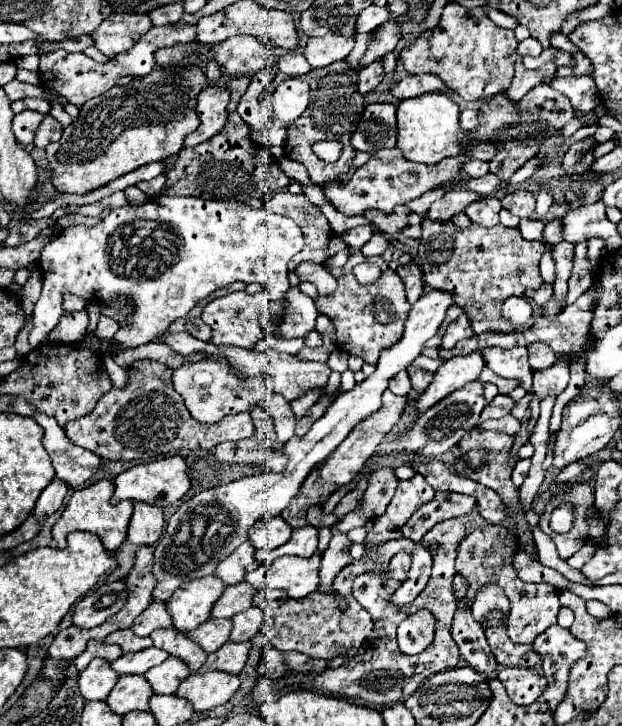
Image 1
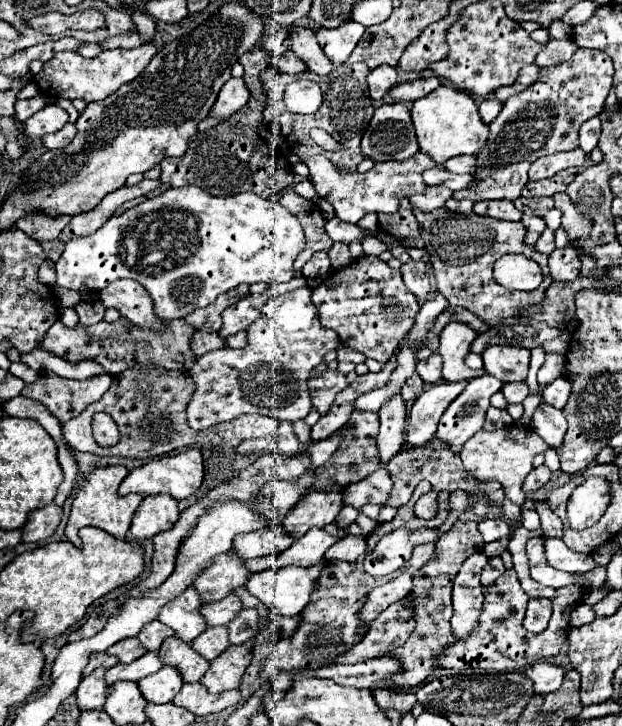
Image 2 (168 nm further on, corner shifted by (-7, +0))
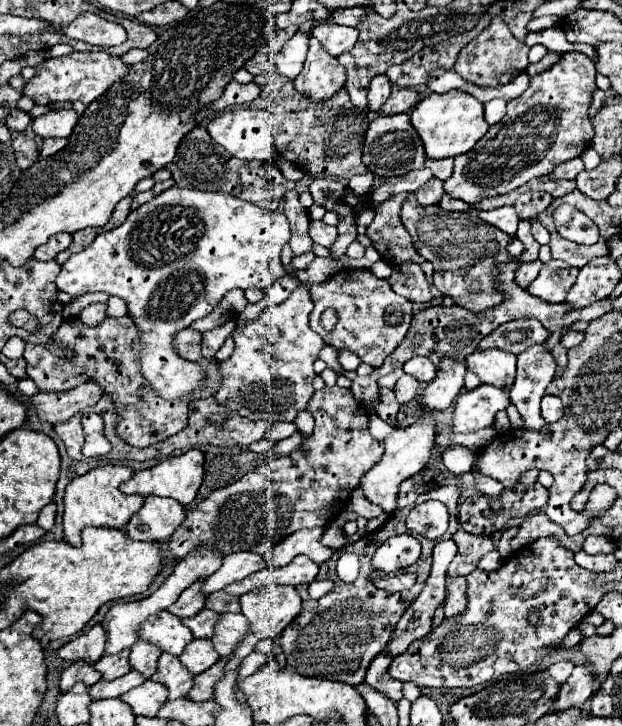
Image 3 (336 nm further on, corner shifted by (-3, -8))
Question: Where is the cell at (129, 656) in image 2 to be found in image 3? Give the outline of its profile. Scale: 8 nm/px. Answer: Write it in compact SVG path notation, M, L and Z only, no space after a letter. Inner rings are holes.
M123 650L119 654L105 654L95 664L95 670L101 672L101 680L115 680L131 670L127 658L129 658L129 650Z

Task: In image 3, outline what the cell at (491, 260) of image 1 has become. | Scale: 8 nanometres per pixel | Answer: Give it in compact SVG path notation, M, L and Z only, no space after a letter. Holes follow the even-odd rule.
M413 192L407 194L407 200L401 206L401 222L407 228L407 232L413 238L415 250L429 260L435 266L433 284L443 294L449 294L455 304L467 306L467 310L485 310L487 306L497 306L503 300L503 292L495 290L495 276L497 276L497 264L511 260L507 252L507 244L511 242L511 236L503 234L501 230L495 230L495 226L487 226L475 212L447 212L441 206L421 206Z

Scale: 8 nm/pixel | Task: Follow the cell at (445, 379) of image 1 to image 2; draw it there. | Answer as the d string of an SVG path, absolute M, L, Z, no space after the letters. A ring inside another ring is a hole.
M469 380L459 382L441 382L433 388L425 390L413 404L411 416L409 416L409 436L407 442L411 446L421 446L429 442L437 430L437 422L441 414L447 410L447 406L453 402L455 396L463 392L463 388L469 384Z

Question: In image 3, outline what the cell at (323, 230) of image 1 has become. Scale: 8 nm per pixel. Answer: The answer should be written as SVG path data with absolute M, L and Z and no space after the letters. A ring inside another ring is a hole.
M289 190L283 202L283 214L289 220L289 246L293 254L299 256L313 246L313 240L309 238L309 212L301 206L297 190Z

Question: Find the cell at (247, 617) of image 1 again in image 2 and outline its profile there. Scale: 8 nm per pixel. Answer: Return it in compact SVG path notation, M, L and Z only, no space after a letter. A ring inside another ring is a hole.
M243 608L229 624L229 642L231 644L243 644L251 640L257 634L257 624L259 624L259 614L253 608Z

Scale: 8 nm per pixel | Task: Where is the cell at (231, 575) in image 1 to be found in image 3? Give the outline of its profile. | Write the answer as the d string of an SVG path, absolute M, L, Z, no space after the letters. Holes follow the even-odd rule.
M195 582L195 586L189 586L173 606L169 606L167 610L179 618L187 618L187 616L195 616L199 610L205 608L205 600L207 596L203 596L201 592L201 582Z

